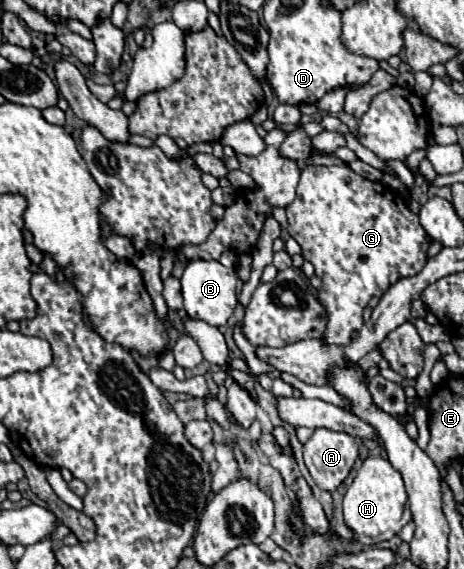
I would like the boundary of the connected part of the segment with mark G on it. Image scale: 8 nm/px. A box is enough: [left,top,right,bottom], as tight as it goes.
[286,164,428,346]

